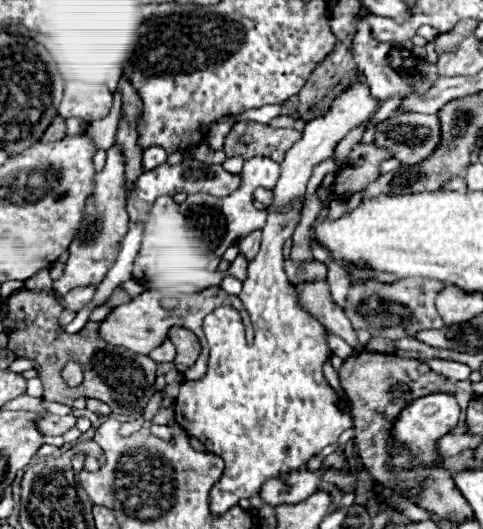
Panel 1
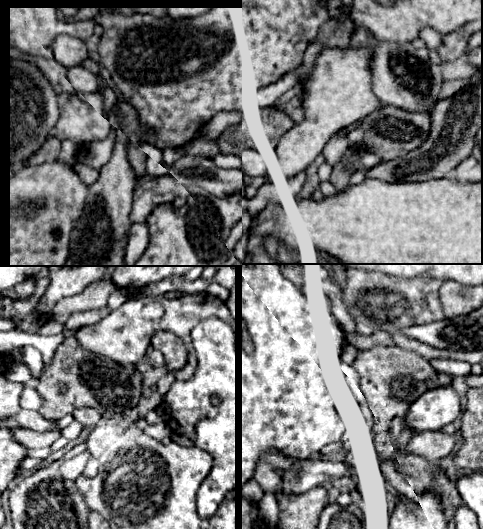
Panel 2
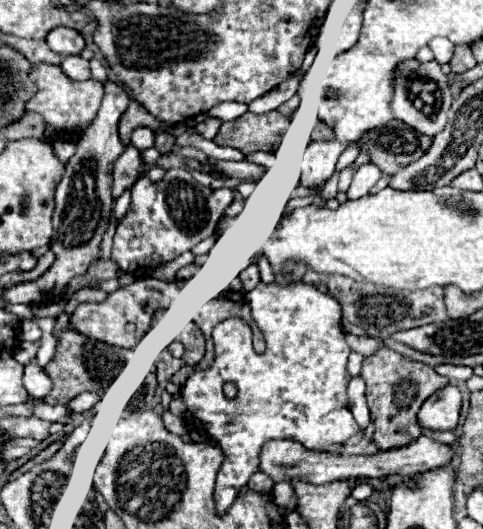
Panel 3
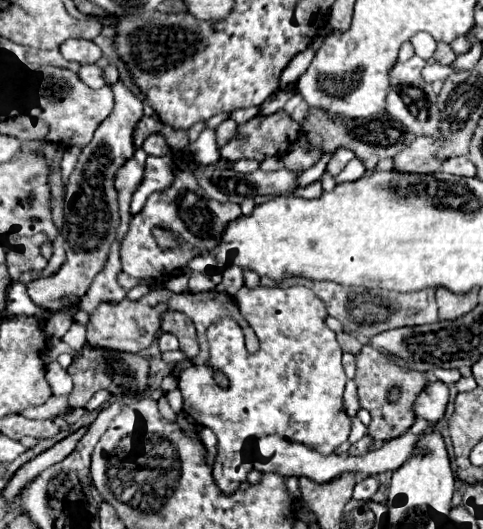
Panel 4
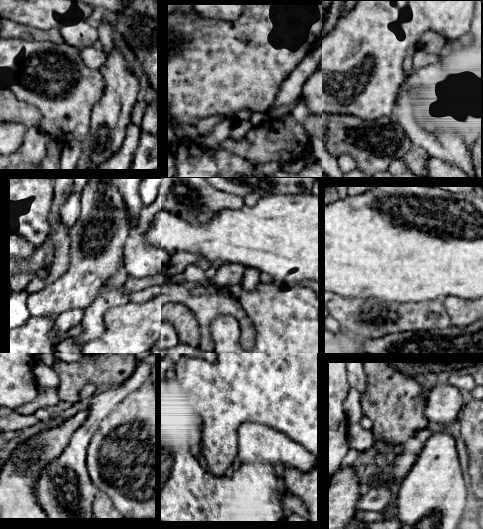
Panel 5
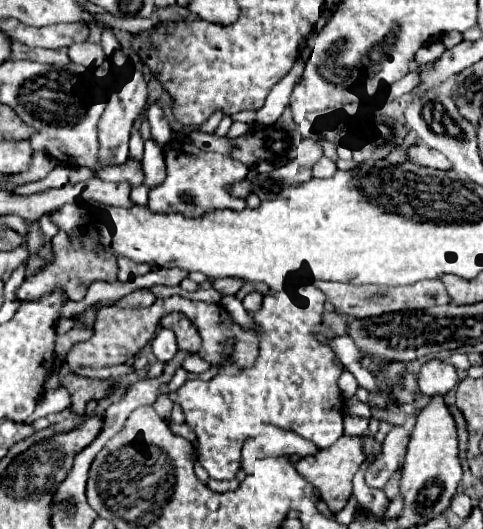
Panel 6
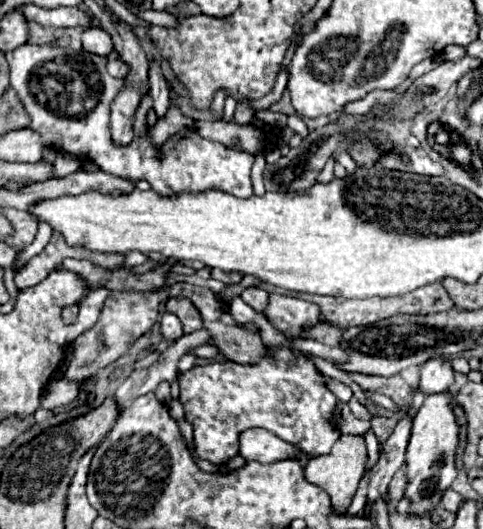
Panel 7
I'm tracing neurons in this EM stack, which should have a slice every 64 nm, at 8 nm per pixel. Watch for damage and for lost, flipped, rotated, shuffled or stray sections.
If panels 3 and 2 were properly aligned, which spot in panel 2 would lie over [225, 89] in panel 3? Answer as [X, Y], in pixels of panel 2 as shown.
[226, 95]

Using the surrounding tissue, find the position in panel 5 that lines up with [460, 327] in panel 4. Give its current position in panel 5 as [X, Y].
[470, 333]

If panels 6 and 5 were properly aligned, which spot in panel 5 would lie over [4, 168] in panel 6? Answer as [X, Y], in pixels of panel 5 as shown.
[2, 148]

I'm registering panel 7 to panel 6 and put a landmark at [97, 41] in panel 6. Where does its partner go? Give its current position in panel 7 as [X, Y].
[105, 30]

